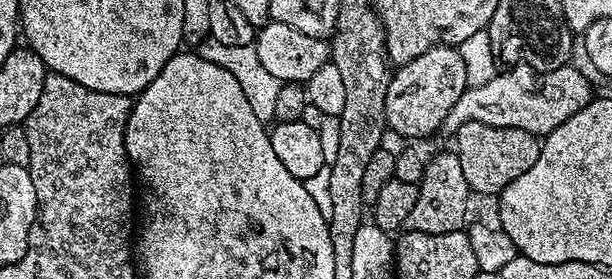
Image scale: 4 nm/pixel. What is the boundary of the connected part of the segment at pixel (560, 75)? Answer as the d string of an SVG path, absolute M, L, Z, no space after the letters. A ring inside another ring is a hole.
M568 64L550 73L534 73L531 67L514 65L497 71L487 83L469 86L463 95L459 95L459 103L455 103L455 107L451 107L451 115L447 115L444 132L456 134L463 123L474 121L487 123L491 127L515 127L544 139L551 131L555 131L555 127L559 127L559 123L567 123L575 111L583 111L583 107L594 100L595 92L589 86L588 79L573 68L572 64Z

